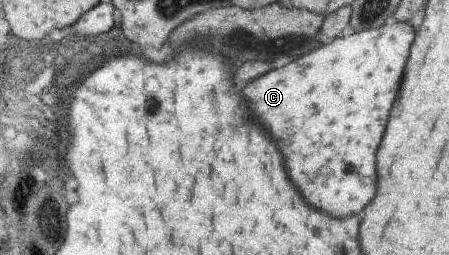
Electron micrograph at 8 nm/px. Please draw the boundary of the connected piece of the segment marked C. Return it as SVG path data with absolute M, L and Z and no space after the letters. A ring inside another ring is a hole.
M401 21L357 33L345 31L331 43L318 44L289 66L267 72L241 90L249 118L255 118L269 138L273 138L285 160L283 168L285 174L289 172L289 182L297 186L299 196L303 192L303 200L315 206L313 210L333 218L347 218L361 212L375 196L375 152L387 124L389 108L397 96L413 38L413 28Z

